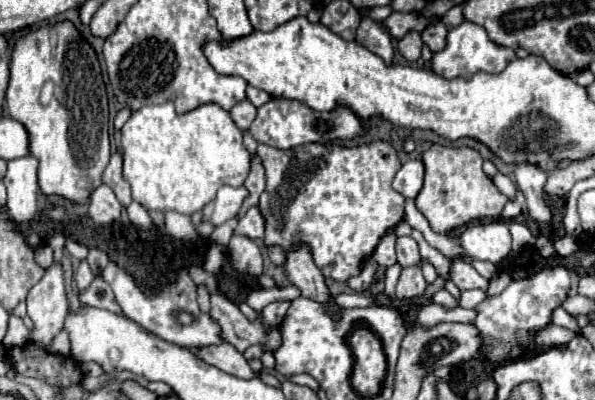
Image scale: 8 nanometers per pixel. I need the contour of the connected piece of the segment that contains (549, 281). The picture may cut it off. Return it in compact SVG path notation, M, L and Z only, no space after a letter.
M556 265L556 267L546 267L538 271L530 279L512 281L500 295L482 301L476 307L478 317L474 323L486 341L482 353L490 361L516 359L524 355L530 345L528 329L538 329L550 323L550 313L554 307L558 307L566 299L568 287L570 287L570 271L562 265Z

